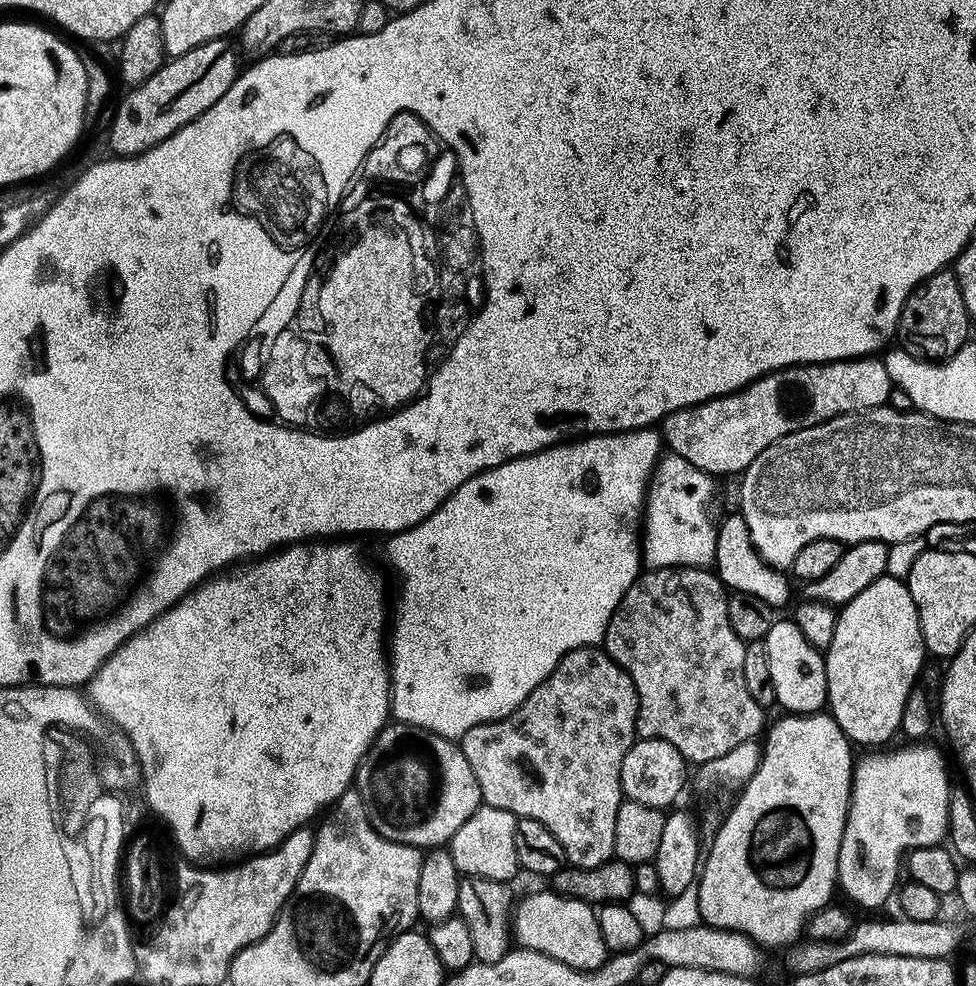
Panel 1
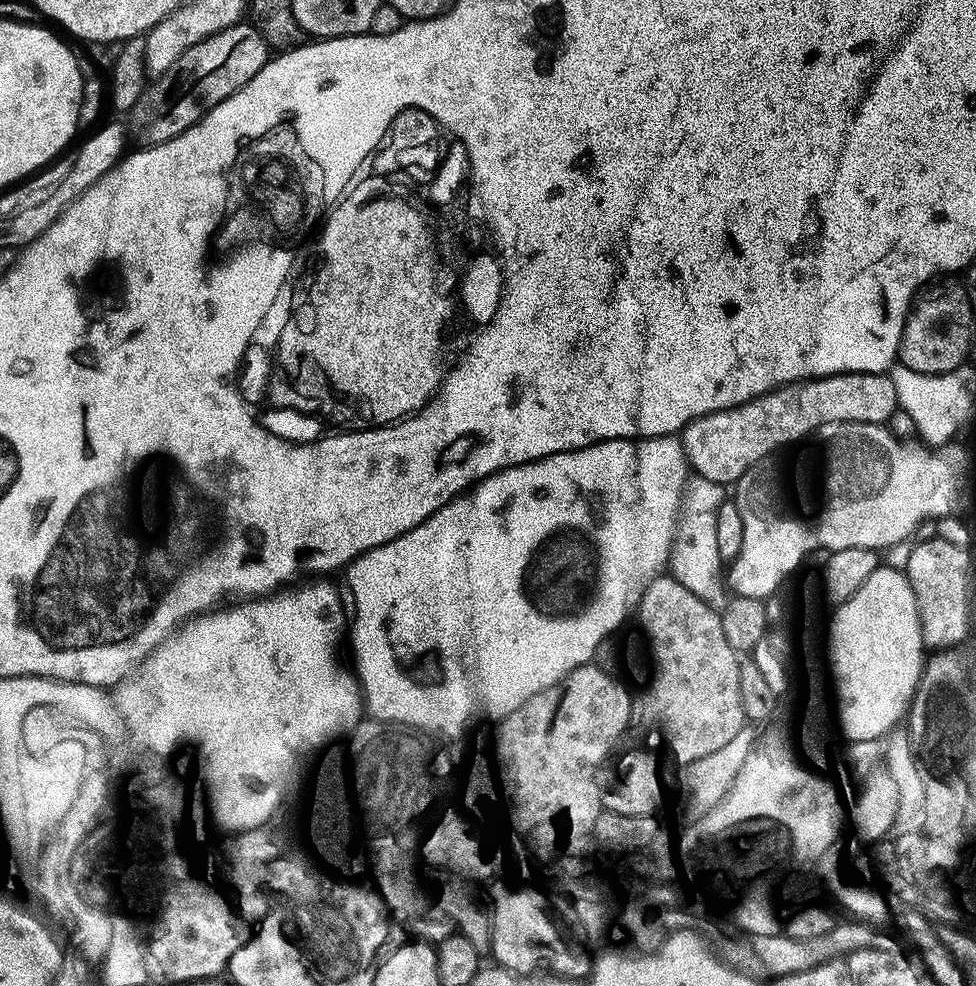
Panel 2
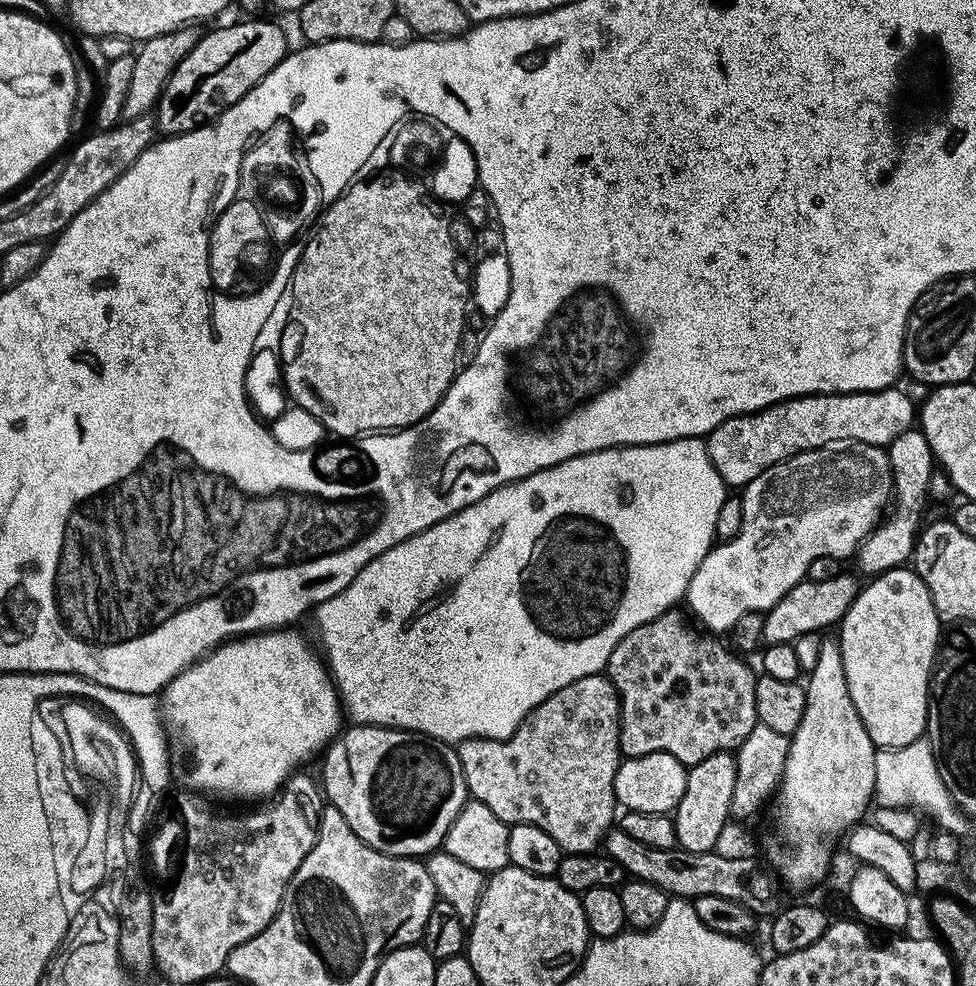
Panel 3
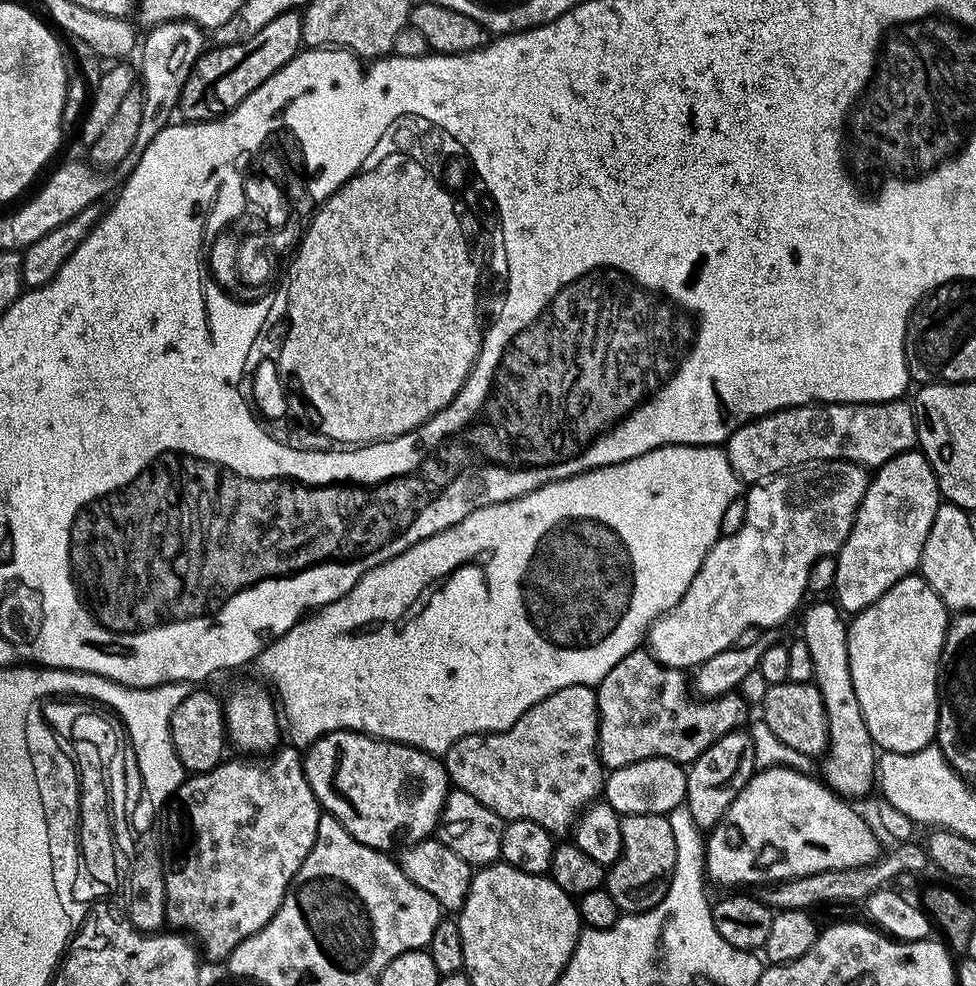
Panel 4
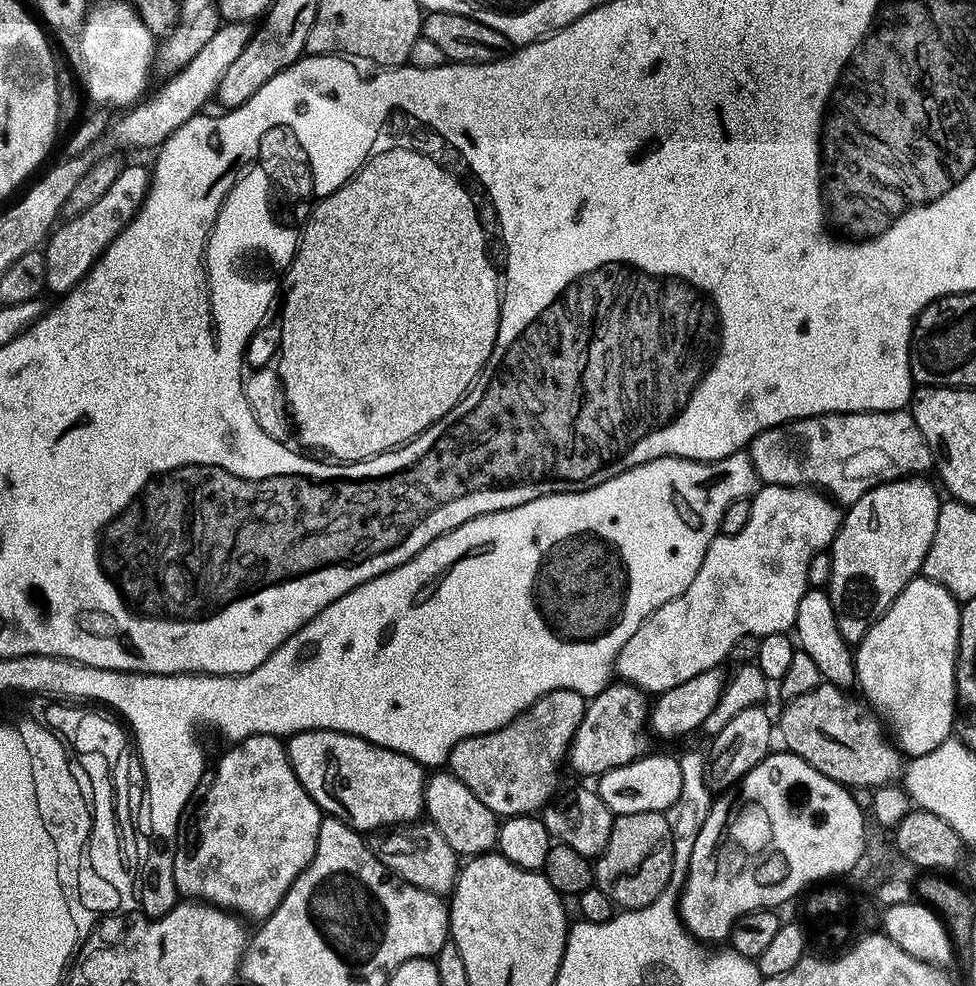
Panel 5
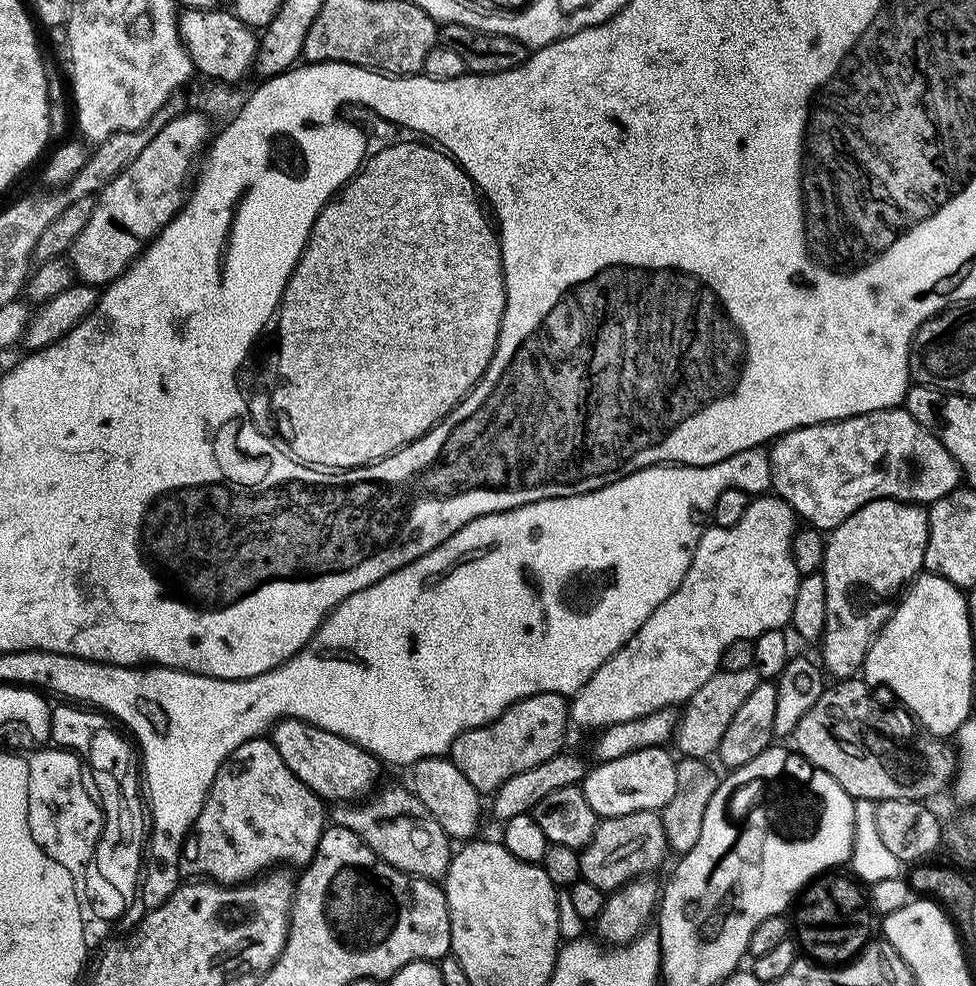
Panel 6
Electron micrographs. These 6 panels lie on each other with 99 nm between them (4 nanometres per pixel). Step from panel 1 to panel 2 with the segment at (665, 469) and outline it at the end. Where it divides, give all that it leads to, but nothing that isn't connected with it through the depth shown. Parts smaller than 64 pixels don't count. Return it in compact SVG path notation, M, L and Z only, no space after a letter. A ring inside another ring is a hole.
M696 476L689 483L682 505L680 519L676 530L676 538L672 546L670 561L671 575L675 576L682 586L698 594L707 604L720 606L725 603L726 576L720 567L722 561L718 554L718 526L716 515L726 499L726 488L723 484L715 484L706 478Z

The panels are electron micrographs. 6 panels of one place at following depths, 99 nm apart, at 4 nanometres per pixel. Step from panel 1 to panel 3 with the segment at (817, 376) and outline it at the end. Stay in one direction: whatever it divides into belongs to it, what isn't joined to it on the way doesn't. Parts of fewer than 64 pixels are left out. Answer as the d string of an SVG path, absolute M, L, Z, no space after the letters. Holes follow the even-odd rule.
M900 386L877 392L815 392L779 400L769 408L722 422L708 433L706 447L710 462L724 479L725 485L732 487L733 484L736 487L733 489L740 490L758 478L762 470L799 452L845 440L887 446L913 424L912 400Z

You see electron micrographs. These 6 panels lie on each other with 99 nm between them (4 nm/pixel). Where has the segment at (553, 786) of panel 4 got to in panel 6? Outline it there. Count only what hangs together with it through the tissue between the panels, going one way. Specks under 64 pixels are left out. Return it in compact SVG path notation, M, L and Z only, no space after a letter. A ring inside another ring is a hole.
M539 692L511 704L498 719L458 734L450 749L450 759L477 792L491 794L514 774L542 766L542 762L561 755L568 728L569 701L558 692Z

